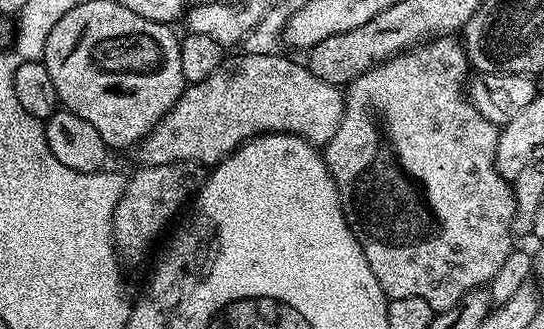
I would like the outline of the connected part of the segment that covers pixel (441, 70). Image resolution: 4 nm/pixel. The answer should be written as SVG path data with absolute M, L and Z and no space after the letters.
M440 34L397 56L390 56L383 64L374 64L371 69L353 78L351 83L346 85L341 126L337 126L337 134L333 134L333 138L329 138L329 142L322 149L323 161L327 163L329 174L337 186L345 222L349 222L349 230L353 230L365 254L365 262L369 262L369 270L373 270L373 278L377 278L381 290L388 300L425 298L425 302L429 302L429 306L436 312L449 310L449 306L461 302L461 298L465 298L465 294L469 294L473 289L490 285L493 274L501 270L505 258L509 258L513 250L511 223L515 217L515 194L512 185L504 180L495 168L499 128L485 119L471 104L465 91L468 80L467 54L462 43L451 34Z

